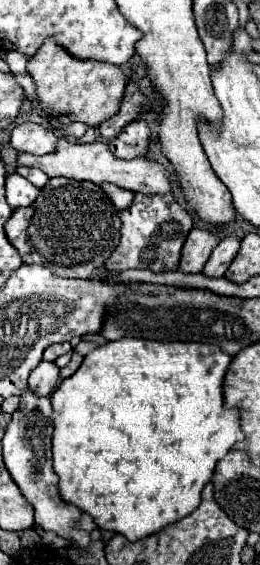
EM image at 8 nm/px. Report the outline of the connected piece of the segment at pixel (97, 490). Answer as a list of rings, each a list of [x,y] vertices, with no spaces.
[[[120,338],[116,342],[108,342],[104,346],[94,348],[84,356],[82,366],[54,390],[50,396],[54,408],[54,436],[52,436],[52,456],[54,456],[54,472],[60,476],[58,488],[62,500],[76,504],[80,510],[88,512],[98,528],[112,530],[124,534],[130,542],[150,536],[152,532],[162,530],[170,522],[178,522],[180,518],[194,512],[200,504],[200,492],[210,482],[216,462],[236,444],[244,440],[244,432],[240,428],[240,412],[238,408],[226,408],[224,404],[224,376],[228,370],[228,354],[224,354],[218,346],[196,344],[196,342],[156,342],[156,340],[136,340],[136,338]]]

